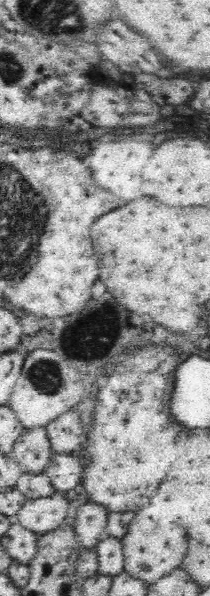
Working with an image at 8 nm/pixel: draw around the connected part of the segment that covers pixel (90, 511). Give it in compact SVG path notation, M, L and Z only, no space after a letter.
M85 500L74 507L71 524L77 542L86 548L94 548L106 536L108 512L102 506Z

